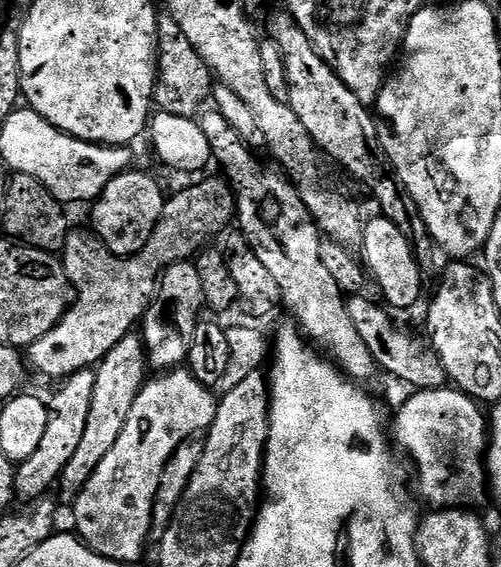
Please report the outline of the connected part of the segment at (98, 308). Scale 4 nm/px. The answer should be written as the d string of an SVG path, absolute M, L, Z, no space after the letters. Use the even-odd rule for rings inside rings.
M218 175L211 176L208 180L203 180L200 184L191 184L188 186L184 192L179 192L175 197L168 199L163 206L163 213L161 218L157 222L155 227L155 232L149 238L149 242L141 251L135 256L114 256L112 252L99 241L99 237L95 235L94 231L88 230L86 227L79 228L76 230L68 231L67 241L63 247L61 253L61 259L63 262L63 269L67 275L67 280L71 283L73 289L73 299L70 301L69 307L66 314L61 318L61 322L57 322L57 326L53 330L49 330L49 334L45 334L45 338L41 338L37 342L33 342L31 347L26 349L25 360L29 365L30 371L33 373L40 372L43 376L48 376L49 379L55 380L54 382L62 381L64 378L72 376L73 373L79 372L82 368L94 369L100 362L105 358L105 354L109 354L109 350L113 350L113 346L117 346L117 342L121 342L121 338L132 335L133 329L131 328L140 323L145 313L147 313L148 306L151 305L152 300L155 298L155 293L159 286L159 278L163 275L163 272L170 266L170 264L175 263L176 260L186 260L192 254L198 253L200 249L204 247L207 243L207 236L211 236L215 232L215 227L219 224L219 215L223 212L223 204L230 205L233 200L231 185L227 183L226 179L220 178Z

